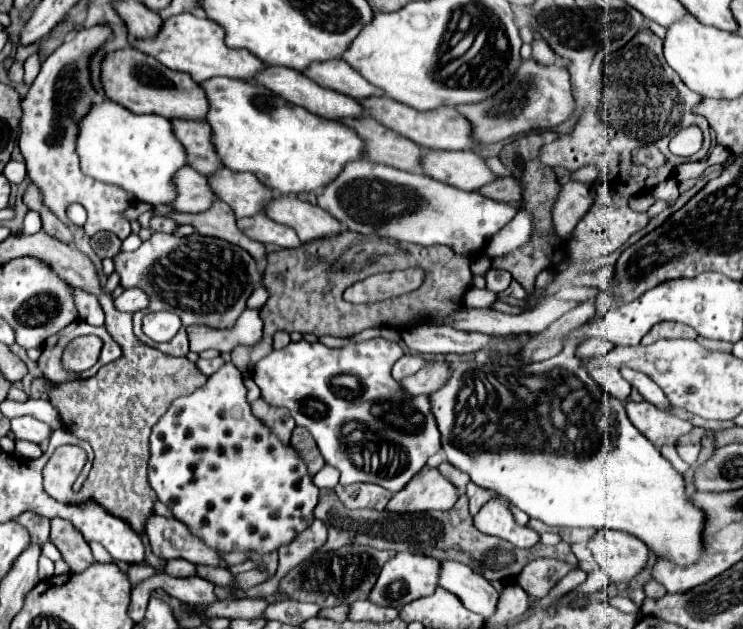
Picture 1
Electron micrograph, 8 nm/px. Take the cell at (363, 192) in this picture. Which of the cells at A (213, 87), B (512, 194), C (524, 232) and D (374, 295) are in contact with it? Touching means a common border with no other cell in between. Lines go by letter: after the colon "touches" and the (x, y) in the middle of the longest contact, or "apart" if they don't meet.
A: touches (339, 173)
B: touches (496, 200)
C: touches (499, 230)
D: apart

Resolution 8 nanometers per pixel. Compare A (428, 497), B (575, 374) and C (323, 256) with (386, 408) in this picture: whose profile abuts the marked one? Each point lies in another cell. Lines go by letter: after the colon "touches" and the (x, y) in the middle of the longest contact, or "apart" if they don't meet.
A: touches (410, 479)
B: touches (435, 422)
C: touches (259, 359)

